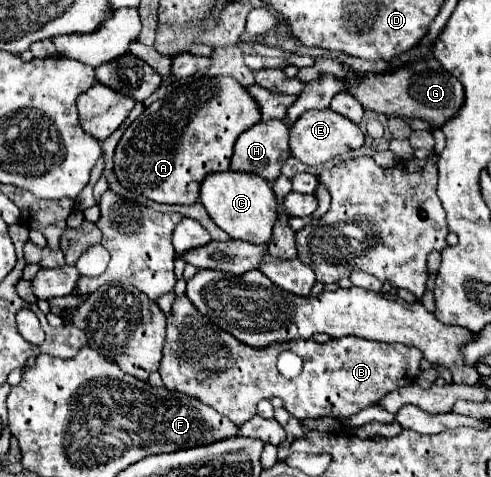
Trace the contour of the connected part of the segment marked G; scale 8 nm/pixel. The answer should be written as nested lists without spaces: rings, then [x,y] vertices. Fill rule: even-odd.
[[[429,56],[427,60],[413,62],[411,70],[399,68],[399,70],[385,72],[385,74],[371,74],[371,72],[361,74],[361,72],[355,72],[349,66],[341,64],[339,60],[317,58],[313,66],[299,68],[297,80],[307,84],[311,80],[317,80],[323,74],[335,74],[339,78],[345,78],[349,94],[353,94],[365,110],[373,110],[373,112],[379,112],[385,116],[423,118],[423,120],[429,120],[433,126],[439,126],[439,124],[443,124],[443,120],[451,118],[463,104],[463,86],[459,86],[459,80],[451,78],[451,74],[447,74],[439,66],[439,60],[433,56]],[[409,78],[411,78],[411,96],[409,96]]]

